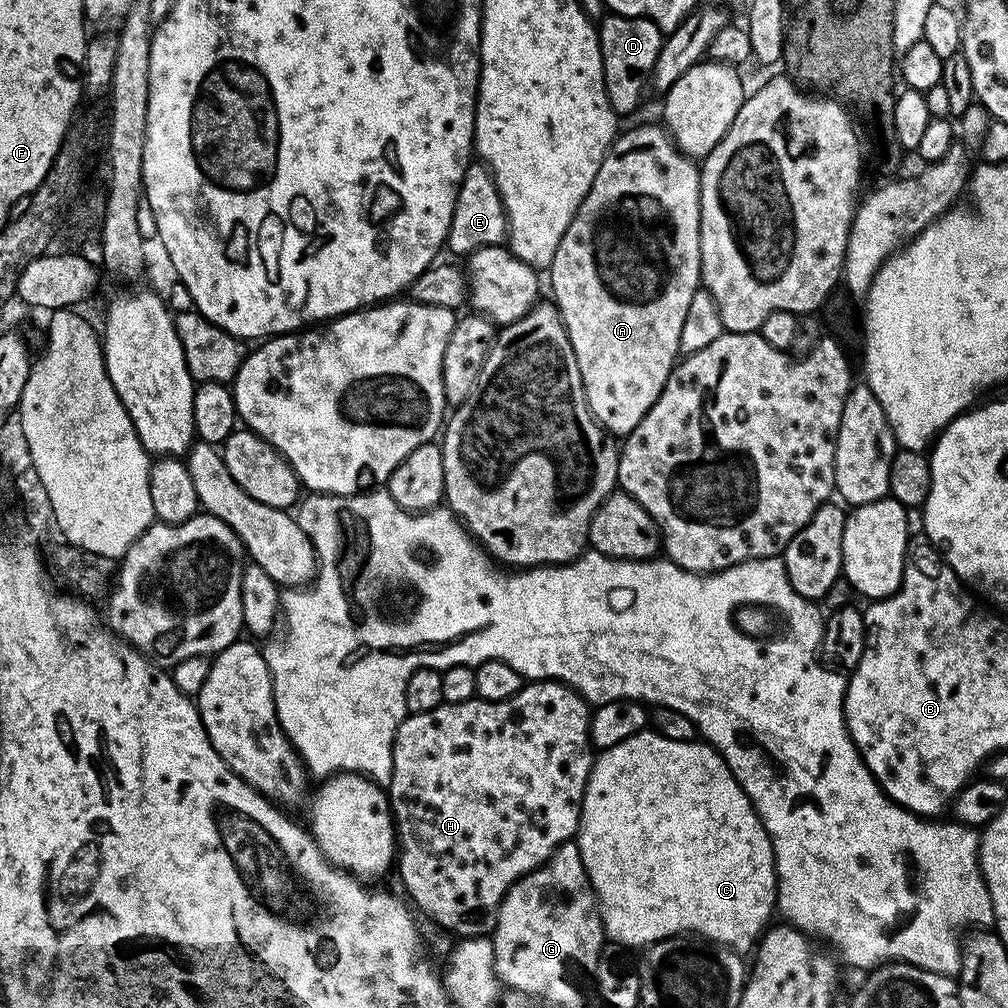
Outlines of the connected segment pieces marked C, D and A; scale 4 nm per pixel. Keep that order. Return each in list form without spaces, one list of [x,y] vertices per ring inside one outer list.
[[[645,730],[645,731],[643,731],[643,732],[639,732],[639,733],[638,733],[638,734],[634,734],[634,735],[633,735],[633,736],[631,736],[631,737],[630,737],[630,738],[626,738],[626,742],[618,742],[618,746],[614,746],[614,747],[613,747],[613,748],[605,748],[605,749],[603,749],[603,751],[601,751],[601,752],[600,752],[600,753],[599,753],[599,755],[597,755],[597,756],[596,756],[596,757],[595,757],[595,759],[593,759],[593,761],[592,761],[592,773],[590,773],[590,775],[588,775],[588,781],[587,781],[587,782],[586,782],[586,790],[585,790],[585,791],[584,791],[584,797],[583,797],[583,798],[582,798],[582,806],[581,806],[581,807],[580,807],[580,828],[579,828],[579,830],[577,830],[577,831],[576,831],[576,834],[575,834],[575,837],[574,837],[574,843],[575,843],[575,844],[576,844],[576,845],[577,845],[577,846],[578,846],[578,850],[579,850],[579,851],[580,851],[580,853],[581,853],[581,854],[582,854],[582,866],[583,866],[583,867],[584,867],[584,869],[585,869],[585,870],[586,870],[586,874],[587,874],[587,875],[588,875],[588,881],[589,881],[589,882],[591,882],[591,883],[592,883],[592,891],[593,891],[593,892],[595,892],[595,894],[596,894],[596,898],[597,898],[597,901],[598,901],[598,907],[599,907],[599,910],[600,910],[600,919],[601,919],[601,920],[603,920],[603,921],[604,921],[604,931],[605,931],[605,933],[606,933],[606,936],[607,936],[607,939],[608,939],[608,940],[609,940],[609,941],[612,941],[612,942],[615,942],[615,943],[616,943],[616,944],[617,944],[617,945],[620,945],[620,946],[623,946],[623,947],[625,947],[625,948],[627,948],[627,949],[629,949],[629,950],[637,950],[637,949],[636,949],[636,948],[640,948],[640,949],[639,949],[639,950],[644,950],[644,949],[647,949],[647,948],[648,948],[648,947],[649,947],[649,946],[651,946],[651,945],[654,945],[654,944],[656,944],[656,943],[658,943],[658,942],[659,942],[659,940],[667,940],[667,939],[669,939],[669,938],[676,938],[676,937],[679,937],[679,936],[680,936],[680,935],[681,935],[681,934],[688,934],[688,933],[684,933],[684,932],[697,932],[697,934],[698,934],[698,935],[700,935],[700,936],[705,936],[705,938],[704,938],[704,937],[700,937],[700,938],[703,938],[703,939],[704,939],[704,940],[705,940],[705,941],[708,941],[708,942],[715,942],[715,943],[716,943],[716,944],[717,944],[717,945],[720,945],[720,946],[727,946],[727,947],[729,947],[729,948],[731,948],[731,949],[733,949],[733,950],[745,950],[745,949],[744,949],[744,948],[748,948],[748,947],[750,947],[750,946],[751,946],[751,944],[752,944],[752,947],[753,947],[753,945],[755,945],[755,944],[756,944],[756,943],[757,943],[757,941],[759,941],[759,939],[760,939],[760,937],[761,937],[761,935],[762,935],[762,933],[763,933],[763,932],[764,932],[764,931],[765,931],[765,929],[767,929],[767,928],[768,928],[768,927],[769,927],[769,924],[770,924],[770,921],[768,921],[768,919],[770,919],[770,918],[771,918],[771,916],[772,916],[772,912],[773,912],[773,916],[774,916],[774,909],[775,909],[775,908],[776,908],[776,859],[775,859],[775,858],[774,858],[774,854],[773,854],[773,853],[772,853],[772,839],[771,839],[771,838],[769,838],[769,837],[768,837],[768,832],[767,832],[767,831],[766,831],[766,829],[764,829],[764,824],[763,824],[763,822],[761,822],[761,821],[760,821],[760,815],[758,815],[758,813],[757,813],[757,812],[756,812],[756,811],[755,811],[755,810],[754,810],[754,806],[753,806],[753,805],[752,805],[752,803],[751,803],[751,802],[750,802],[750,798],[749,798],[749,797],[748,797],[748,796],[747,796],[747,795],[746,795],[746,794],[745,794],[745,793],[744,793],[744,791],[743,791],[743,790],[742,790],[742,786],[741,786],[741,785],[740,785],[740,783],[738,783],[738,782],[737,782],[737,780],[736,780],[736,779],[735,779],[735,778],[734,778],[734,774],[733,774],[733,773],[732,773],[732,771],[731,771],[731,770],[730,770],[730,766],[726,766],[726,762],[725,762],[725,761],[724,761],[724,758],[723,758],[723,756],[721,756],[721,755],[720,755],[720,753],[719,753],[719,752],[717,752],[717,751],[716,751],[716,749],[715,749],[715,748],[713,748],[713,747],[712,747],[712,745],[711,745],[711,744],[709,744],[709,743],[707,743],[707,742],[693,742],[693,741],[690,741],[690,740],[687,740],[687,741],[686,741],[686,742],[678,742],[678,741],[677,741],[677,740],[675,740],[675,739],[674,739],[674,738],[666,738],[666,737],[665,737],[665,736],[664,736],[664,735],[662,735],[662,733],[661,733],[661,732],[658,732],[658,731],[655,731],[655,730]]]
[[[608,14],[599,21],[598,31],[606,94],[617,117],[624,118],[639,106],[644,87],[649,87],[650,77],[655,70],[655,63],[658,62],[659,51],[662,50],[666,36],[654,21],[647,20],[644,16]]]
[[[640,124],[629,132],[621,131],[613,140],[612,147],[604,155],[602,166],[598,166],[598,174],[594,174],[594,186],[590,186],[582,206],[578,206],[566,234],[562,234],[558,254],[554,254],[554,262],[550,269],[552,292],[556,295],[554,303],[560,309],[560,317],[564,319],[570,346],[574,346],[574,358],[578,362],[586,402],[601,428],[616,438],[631,434],[634,426],[642,422],[650,406],[654,406],[658,394],[662,394],[681,355],[680,339],[686,309],[690,306],[690,298],[694,298],[694,294],[702,284],[700,279],[700,169],[693,157],[685,156],[677,148],[676,141],[669,136],[667,127],[657,124]]]

